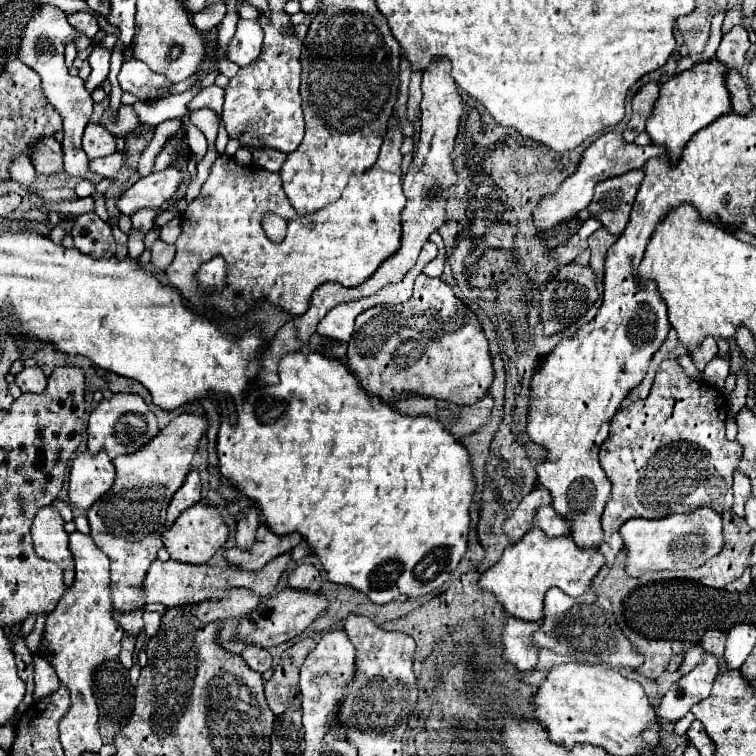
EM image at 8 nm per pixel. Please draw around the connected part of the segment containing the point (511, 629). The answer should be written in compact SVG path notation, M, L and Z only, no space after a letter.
M509 616L503 628L503 646L505 646L505 658L515 664L521 672L531 672L531 648L533 644L533 632L541 626L539 622L525 622L519 618Z

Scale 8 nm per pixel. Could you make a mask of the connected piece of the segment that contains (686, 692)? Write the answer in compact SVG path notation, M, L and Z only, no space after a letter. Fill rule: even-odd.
M705 652L703 660L683 678L679 678L669 692L663 696L657 710L659 726L643 734L647 744L655 744L659 738L659 728L663 722L675 722L683 718L695 704L705 700L711 694L711 686L719 676L719 658L713 652Z

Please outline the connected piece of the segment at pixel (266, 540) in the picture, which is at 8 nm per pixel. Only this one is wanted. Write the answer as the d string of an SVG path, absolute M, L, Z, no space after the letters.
M259 526L255 534L255 544L249 550L241 548L229 548L225 550L225 560L231 566L243 568L243 570L259 570L263 568L269 560L291 552L301 542L299 534L289 534L289 536L277 536L273 534L267 526Z

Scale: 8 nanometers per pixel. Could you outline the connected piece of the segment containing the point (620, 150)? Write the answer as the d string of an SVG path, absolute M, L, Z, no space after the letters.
M607 132L603 136L599 136L595 142L591 142L591 146L583 152L583 158L579 162L579 168L573 176L569 176L559 192L555 196L547 196L539 202L537 206L537 212L533 214L535 216L535 226L539 230L545 230L545 228L551 228L571 216L575 216L577 212L581 212L583 208L589 206L591 202L591 196L593 196L593 190L595 190L595 184L607 180L607 178L615 178L615 176L621 176L629 170L637 170L637 168L643 168L643 164L649 160L649 158L655 158L655 156L661 156L665 154L665 148L659 146L659 144L647 144L647 146L637 146L637 144L629 144L623 140L623 136L619 132Z

